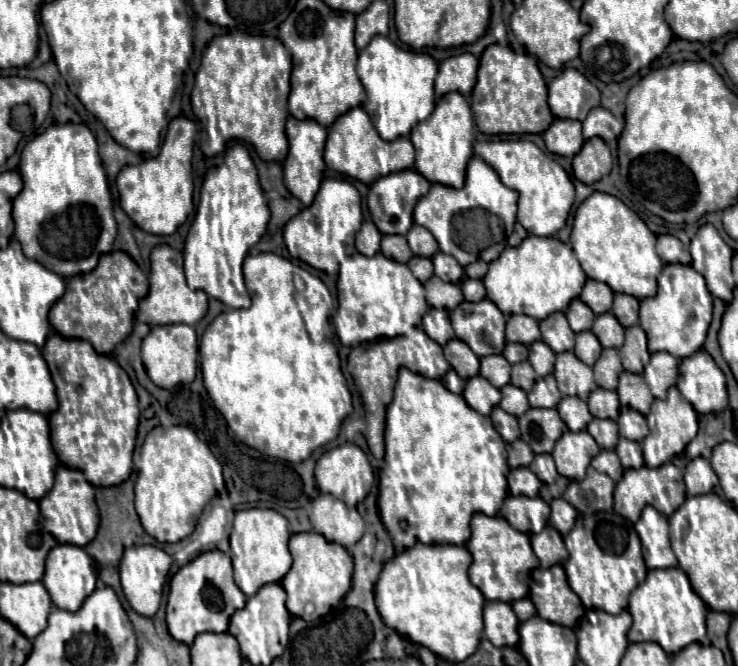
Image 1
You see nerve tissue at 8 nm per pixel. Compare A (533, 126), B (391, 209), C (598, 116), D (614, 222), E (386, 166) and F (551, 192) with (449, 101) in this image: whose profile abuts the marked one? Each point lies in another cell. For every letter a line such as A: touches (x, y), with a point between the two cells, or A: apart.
A: touches (472, 113)
B: touches (422, 175)
C: apart
D: apart
E: touches (414, 150)
F: touches (472, 147)

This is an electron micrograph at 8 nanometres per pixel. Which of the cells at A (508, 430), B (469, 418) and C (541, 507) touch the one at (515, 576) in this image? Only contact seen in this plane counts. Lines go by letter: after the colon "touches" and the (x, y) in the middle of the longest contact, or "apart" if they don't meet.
A: apart
B: touches (470, 522)
C: touches (512, 525)

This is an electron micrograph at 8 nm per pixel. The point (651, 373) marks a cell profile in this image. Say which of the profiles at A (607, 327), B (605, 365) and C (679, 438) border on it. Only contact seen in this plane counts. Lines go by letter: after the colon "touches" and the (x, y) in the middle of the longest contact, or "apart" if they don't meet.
A: apart
B: apart
C: touches (665, 393)

